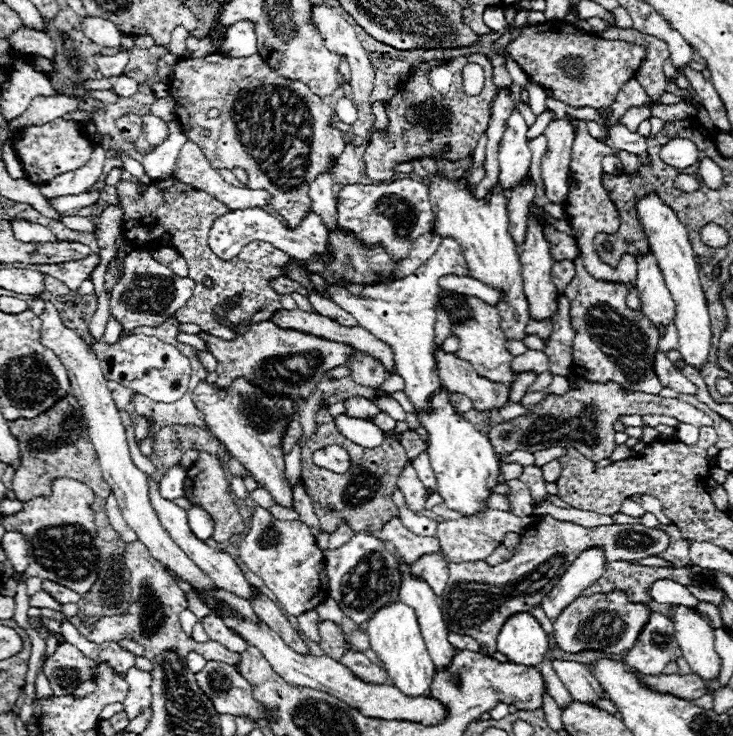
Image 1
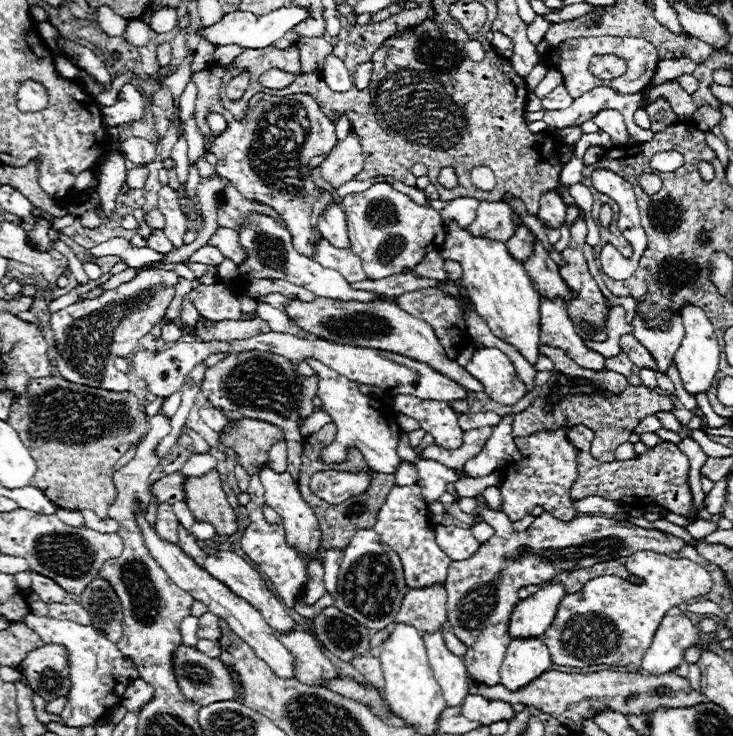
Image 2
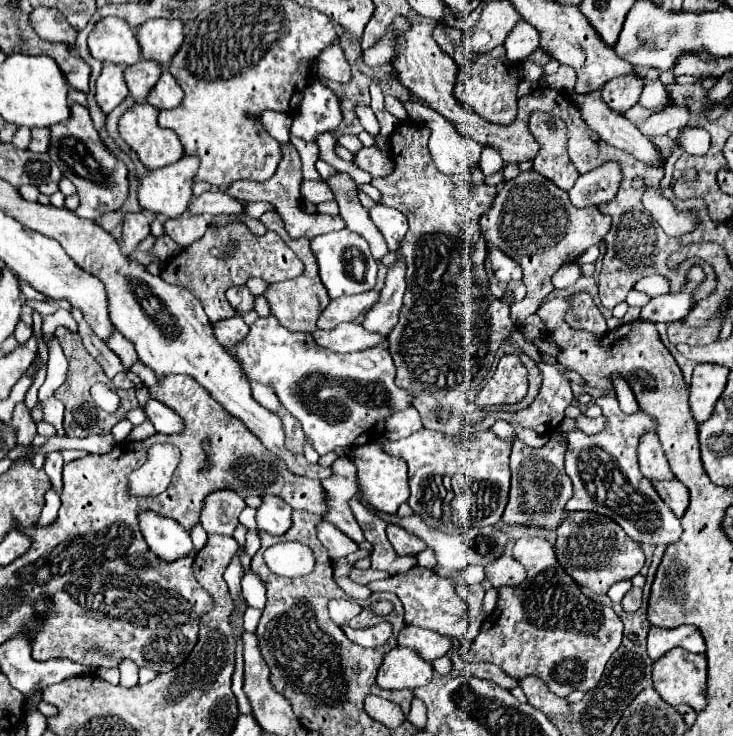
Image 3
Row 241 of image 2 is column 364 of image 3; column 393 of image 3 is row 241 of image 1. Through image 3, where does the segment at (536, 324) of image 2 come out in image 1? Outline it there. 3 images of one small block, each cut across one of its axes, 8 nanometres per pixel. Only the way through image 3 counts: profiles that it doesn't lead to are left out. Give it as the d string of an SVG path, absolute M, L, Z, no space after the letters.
M434 176L430 184L430 198L432 210L436 210L436 234L440 234L442 238L454 238L462 246L470 278L480 278L480 282L484 282L486 286L492 286L494 290L504 290L504 298L496 304L504 336L508 340L524 340L524 328L530 320L530 314L528 300L522 290L520 254L516 250L516 242L508 234L508 210L504 192L500 190L500 186L496 186L492 194L484 200L474 200L466 180L440 180L438 176Z

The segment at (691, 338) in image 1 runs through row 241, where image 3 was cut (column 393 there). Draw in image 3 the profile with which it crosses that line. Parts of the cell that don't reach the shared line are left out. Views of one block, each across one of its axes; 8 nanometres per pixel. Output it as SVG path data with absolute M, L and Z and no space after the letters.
M396 646L384 656L376 682L386 690L416 690L426 686L432 680L432 674L432 664L422 660L420 654L412 652L412 648Z

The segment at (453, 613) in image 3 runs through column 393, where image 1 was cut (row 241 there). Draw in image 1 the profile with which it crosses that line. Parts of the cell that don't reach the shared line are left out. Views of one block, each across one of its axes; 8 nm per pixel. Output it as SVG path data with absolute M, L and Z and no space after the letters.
M580 120L574 126L576 126L576 140L574 140L574 146L572 146L570 168L572 168L578 184L568 180L570 192L568 192L568 198L564 202L564 212L566 212L568 220L570 220L570 224L574 226L576 244L580 248L580 256L584 260L584 266L586 266L588 274L592 274L592 278L604 280L604 282L610 282L610 280L612 282L624 282L624 284L628 284L628 288L634 288L637 276L637 259L635 256L624 254L618 264L618 268L610 268L608 264L600 262L600 258L596 256L596 252L592 248L592 240L594 240L594 236L598 232L614 234L620 228L618 208L610 200L608 192L602 186L602 158L608 156L608 154L616 154L616 150L612 146L606 146L606 144L598 142L596 138L592 138L588 134L588 130L586 130L586 120Z

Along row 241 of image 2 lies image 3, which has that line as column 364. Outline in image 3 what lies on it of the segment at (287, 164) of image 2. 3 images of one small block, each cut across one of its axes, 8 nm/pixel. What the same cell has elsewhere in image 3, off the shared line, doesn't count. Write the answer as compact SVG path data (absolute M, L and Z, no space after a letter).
M370 290L364 294L330 300L326 310L318 318L318 328L332 330L342 322L362 322L368 310L378 302L378 298L380 298L380 292Z

